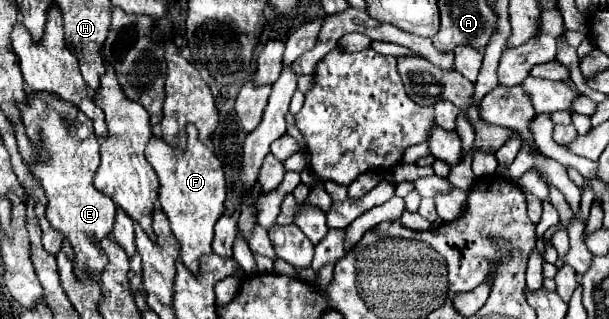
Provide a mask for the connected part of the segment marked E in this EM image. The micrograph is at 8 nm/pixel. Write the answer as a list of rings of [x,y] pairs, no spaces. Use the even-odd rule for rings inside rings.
[[[29,92],[29,102],[19,108],[29,138],[35,142],[39,138],[45,140],[43,162],[33,166],[33,174],[49,198],[47,220],[71,242],[75,250],[75,276],[79,280],[101,276],[107,256],[93,238],[99,242],[111,236],[117,206],[93,186],[93,176],[99,168],[99,142],[93,134],[93,124],[71,102],[63,102],[49,92]],[[65,120],[69,120],[69,128]]]

